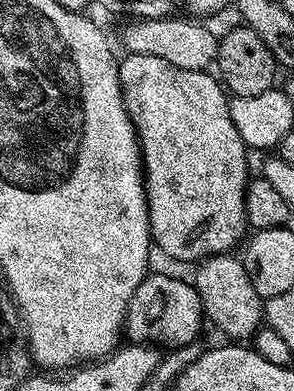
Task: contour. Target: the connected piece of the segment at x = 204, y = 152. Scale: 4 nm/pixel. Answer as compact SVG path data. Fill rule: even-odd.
M128 53L125 58L119 62L119 83L143 155L143 187L147 190L151 236L158 253L160 250L179 262L198 264L214 254L234 251L249 230L245 216L249 147L241 140L237 124L233 124L231 103L220 79L207 70L177 68L157 56Z

